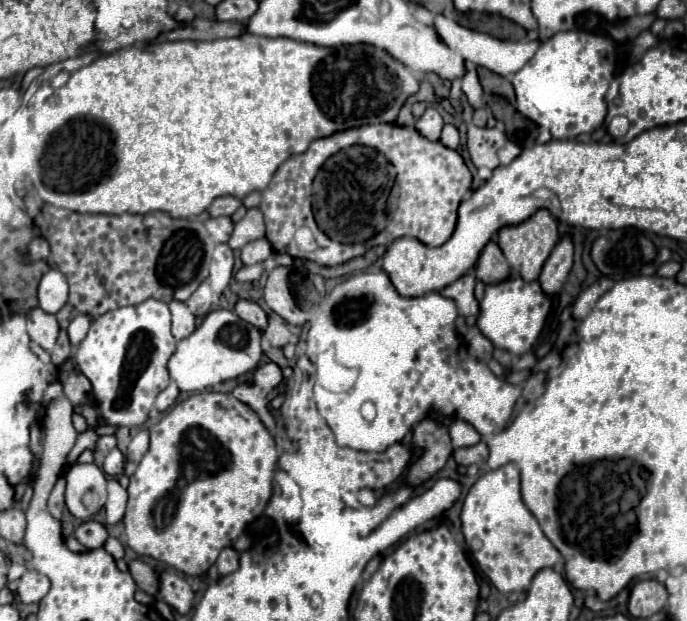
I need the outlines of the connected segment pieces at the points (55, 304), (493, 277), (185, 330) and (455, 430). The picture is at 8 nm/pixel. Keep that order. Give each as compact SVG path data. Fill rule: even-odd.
M50 269L38 283L38 305L46 313L58 313L68 301L68 283L58 269Z
M490 241L484 247L482 257L478 259L478 265L476 265L476 275L486 285L488 283L500 283L500 281L508 279L510 265L506 263L506 257L500 253L500 249L498 249L498 245L494 241Z
M170 301L168 303L170 311L172 311L172 335L176 339L188 337L188 333L192 333L192 329L196 329L196 317L190 313L190 309L186 307L184 301Z
M456 419L450 425L450 437L452 437L454 447L472 447L472 445L482 441L482 437L476 433L476 429L460 419Z

